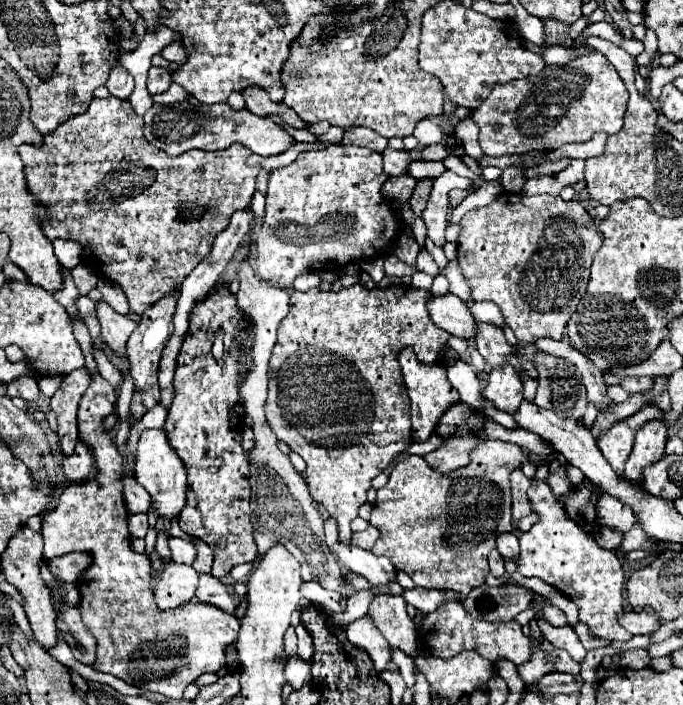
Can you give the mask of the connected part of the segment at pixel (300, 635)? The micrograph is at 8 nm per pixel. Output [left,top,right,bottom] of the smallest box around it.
[295,623,314,662]

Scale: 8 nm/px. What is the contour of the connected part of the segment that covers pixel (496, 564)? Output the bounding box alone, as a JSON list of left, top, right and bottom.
[488,549,506,577]

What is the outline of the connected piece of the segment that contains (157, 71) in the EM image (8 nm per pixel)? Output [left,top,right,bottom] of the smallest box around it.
[148,67,172,95]

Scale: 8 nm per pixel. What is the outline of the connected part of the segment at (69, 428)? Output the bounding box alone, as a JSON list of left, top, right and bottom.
[50,367,92,457]

